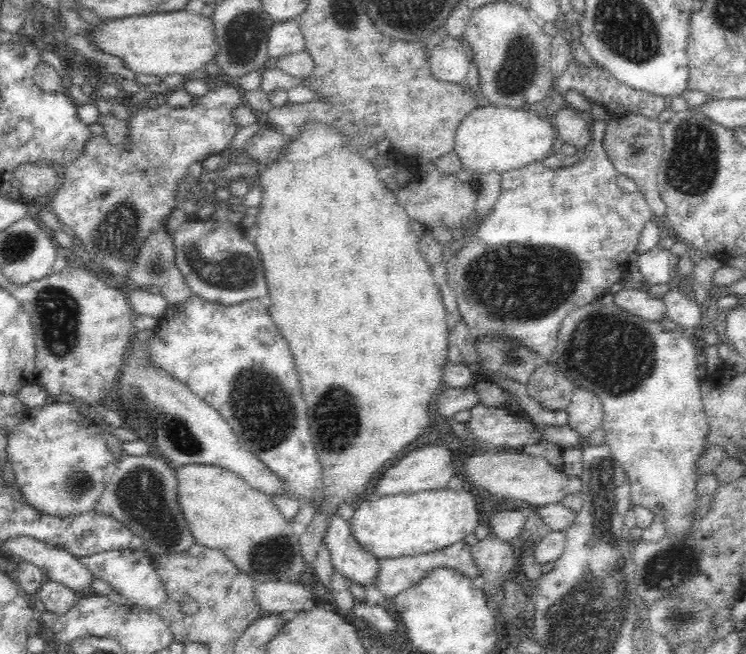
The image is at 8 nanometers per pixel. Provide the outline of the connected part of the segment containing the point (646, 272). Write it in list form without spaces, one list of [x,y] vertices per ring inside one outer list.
[[[658,245],[639,255],[637,277],[649,285],[668,283],[672,270],[669,264],[671,255],[670,249],[661,248]]]

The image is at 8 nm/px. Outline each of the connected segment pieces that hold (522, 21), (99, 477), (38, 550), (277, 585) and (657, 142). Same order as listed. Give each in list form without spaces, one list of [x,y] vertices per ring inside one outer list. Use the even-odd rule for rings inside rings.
[[[492,2],[474,9],[463,37],[478,65],[479,89],[488,100],[487,104],[528,110],[538,107],[549,96],[552,89],[552,37],[521,6]]]
[[[48,401],[34,408],[24,407],[19,421],[8,433],[5,451],[7,464],[13,471],[13,480],[32,507],[50,515],[75,515],[90,510],[103,493],[112,476],[114,457],[106,445],[104,433],[98,424],[78,413],[78,404]]]
[[[12,538],[4,544],[4,550],[16,561],[28,561],[44,571],[46,580],[64,584],[75,593],[94,595],[92,580],[95,575],[79,559],[63,548],[30,538]]]
[[[300,580],[282,582],[262,582],[256,583],[255,596],[261,608],[265,612],[278,612],[284,614],[298,614],[305,611],[308,607],[316,604],[314,593],[308,584],[300,584]]]
[[[629,115],[624,118],[612,117],[603,144],[617,172],[636,181],[637,189],[644,193],[644,198],[650,205],[655,220],[663,222],[667,206],[657,189],[657,170],[663,158],[663,139],[659,122],[639,115]]]

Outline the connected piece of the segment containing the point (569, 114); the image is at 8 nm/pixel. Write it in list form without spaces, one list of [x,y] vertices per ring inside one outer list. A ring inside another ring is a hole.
[[[571,107],[556,112],[553,121],[557,136],[578,150],[583,150],[593,141],[589,118]]]

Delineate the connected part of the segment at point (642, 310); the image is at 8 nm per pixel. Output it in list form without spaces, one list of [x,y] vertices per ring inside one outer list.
[[[625,290],[618,291],[613,296],[614,303],[624,307],[626,311],[638,315],[646,321],[662,322],[668,318],[666,301],[663,298],[654,298],[646,290]]]

